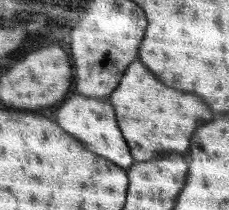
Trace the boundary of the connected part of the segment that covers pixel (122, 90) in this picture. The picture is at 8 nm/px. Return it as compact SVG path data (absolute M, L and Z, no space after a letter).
M141 62L129 64L121 84L109 96L109 102L115 108L119 128L123 130L123 138L127 140L135 162L167 156L169 152L189 150L191 134L199 128L199 124L203 126L213 120L213 112L205 102L201 102L199 96L167 88Z

